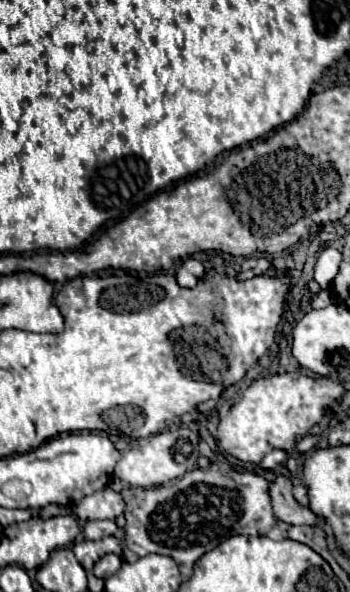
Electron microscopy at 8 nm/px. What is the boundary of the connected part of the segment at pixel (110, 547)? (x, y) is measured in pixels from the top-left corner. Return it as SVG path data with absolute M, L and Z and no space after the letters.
M104 537L104 539L100 539L100 541L86 541L86 539L84 539L84 541L76 541L74 547L72 547L72 551L74 551L78 563L80 563L86 571L92 571L94 563L96 563L100 557L104 557L104 555L108 555L108 553L118 553L118 555L122 555L122 545L120 545L120 541L118 541L116 537Z

